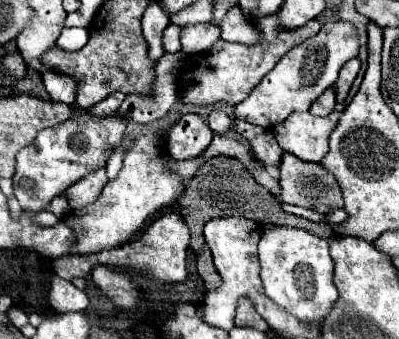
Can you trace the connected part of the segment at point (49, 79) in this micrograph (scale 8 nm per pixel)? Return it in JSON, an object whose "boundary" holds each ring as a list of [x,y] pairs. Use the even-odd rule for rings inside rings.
{"boundary":[[[48,70],[44,74],[44,86],[46,86],[52,100],[64,102],[64,104],[74,104],[74,100],[76,100],[76,82],[72,78]]]}

